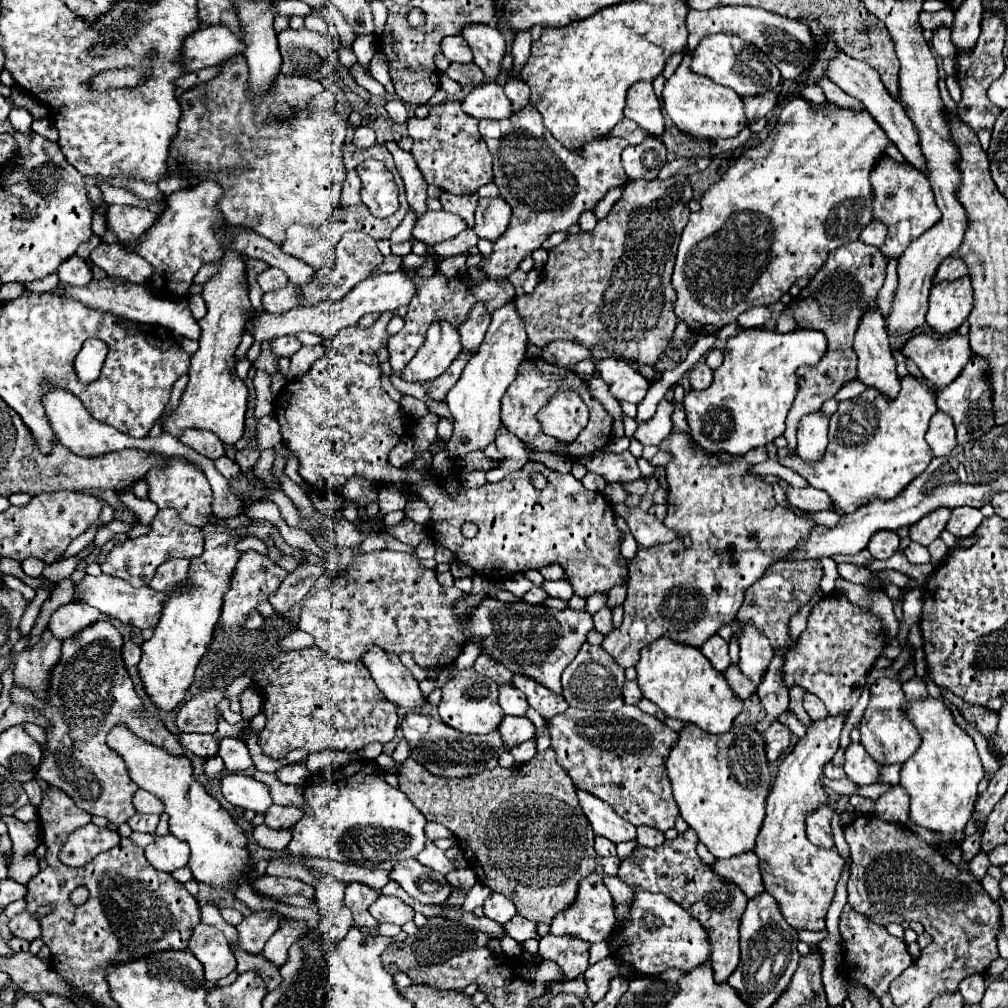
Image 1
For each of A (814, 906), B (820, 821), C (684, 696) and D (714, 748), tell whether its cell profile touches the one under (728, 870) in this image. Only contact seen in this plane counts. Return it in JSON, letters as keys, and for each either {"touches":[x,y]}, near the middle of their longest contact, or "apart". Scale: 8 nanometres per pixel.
{"A":{"touches":[759,869]},"B":"apart","C":"apart","D":{"touches":[735,855]}}

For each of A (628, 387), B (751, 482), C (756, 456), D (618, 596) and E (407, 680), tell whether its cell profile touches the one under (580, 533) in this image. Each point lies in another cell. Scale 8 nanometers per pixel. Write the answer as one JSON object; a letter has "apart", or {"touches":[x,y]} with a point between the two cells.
{"A":"apart","B":{"touches":[627,572]},"C":"apart","D":{"touches":[615,585]},"E":"apart"}

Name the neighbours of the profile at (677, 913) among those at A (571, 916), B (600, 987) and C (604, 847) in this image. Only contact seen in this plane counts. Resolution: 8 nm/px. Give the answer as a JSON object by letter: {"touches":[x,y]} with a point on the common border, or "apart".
{"A":{"touches":[613,931]},"B":{"touches":[616,958]},"C":"apart"}

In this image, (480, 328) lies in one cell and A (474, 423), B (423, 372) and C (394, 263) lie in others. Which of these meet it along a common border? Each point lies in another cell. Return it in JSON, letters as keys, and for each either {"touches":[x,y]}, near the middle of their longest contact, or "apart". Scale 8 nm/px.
{"A":{"touches":[485,334]},"B":{"touches":[459,338]},"C":"apart"}

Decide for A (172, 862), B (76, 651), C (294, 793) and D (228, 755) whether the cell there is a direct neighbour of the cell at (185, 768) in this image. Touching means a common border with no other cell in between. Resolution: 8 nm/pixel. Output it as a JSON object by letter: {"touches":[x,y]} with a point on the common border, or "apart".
{"A":{"touches":[184,841]},"B":{"touches":[144,741]},"C":"apart","D":"apart"}

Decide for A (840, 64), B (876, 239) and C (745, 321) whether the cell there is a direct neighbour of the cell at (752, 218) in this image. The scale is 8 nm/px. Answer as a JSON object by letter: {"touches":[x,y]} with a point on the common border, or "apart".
{"A":{"touches":[878,125]},"B":{"touches":[863,227]},"C":{"touches":[750,308]}}

